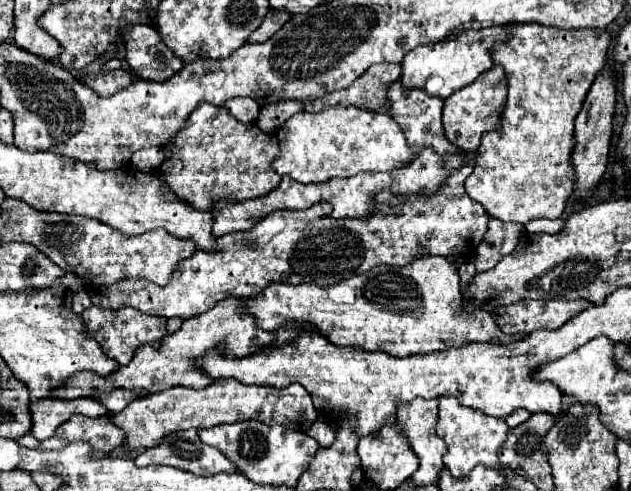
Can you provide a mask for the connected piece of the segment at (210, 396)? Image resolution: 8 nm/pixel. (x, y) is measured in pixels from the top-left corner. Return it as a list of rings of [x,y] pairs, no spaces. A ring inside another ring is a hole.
[[[215,379],[205,389],[185,389],[185,387],[171,387],[167,391],[139,397],[129,403],[123,411],[109,417],[113,425],[125,431],[123,449],[125,451],[137,451],[155,447],[161,443],[163,437],[181,431],[181,429],[205,429],[215,427],[223,423],[237,423],[237,421],[261,421],[261,423],[273,423],[273,425],[285,425],[295,431],[307,431],[311,423],[317,419],[317,409],[311,403],[311,395],[305,391],[305,387],[293,383],[285,389],[275,387],[263,387],[263,385],[243,385],[235,379]]]

